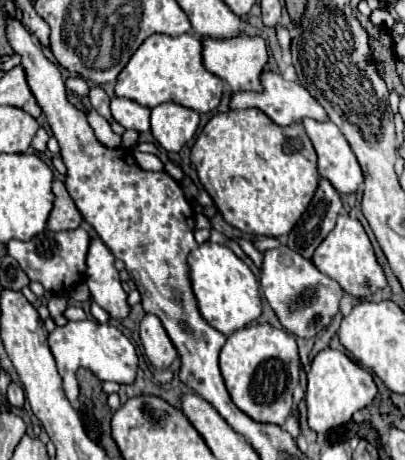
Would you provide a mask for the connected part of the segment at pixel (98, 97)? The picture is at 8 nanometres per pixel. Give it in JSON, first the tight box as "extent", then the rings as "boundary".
{"extent":[88,86,112,120],"boundary":[[[92,86],[88,98],[90,98],[90,102],[92,102],[92,108],[94,108],[98,114],[102,114],[106,120],[112,120],[112,114],[110,114],[110,110],[108,110],[110,98],[108,98],[108,94],[106,94],[100,86]]]}

